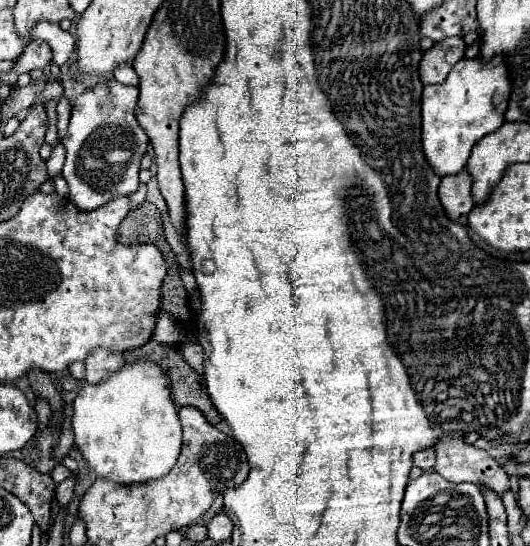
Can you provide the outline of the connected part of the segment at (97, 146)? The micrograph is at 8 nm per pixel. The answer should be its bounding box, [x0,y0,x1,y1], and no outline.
[63,80,147,210]

